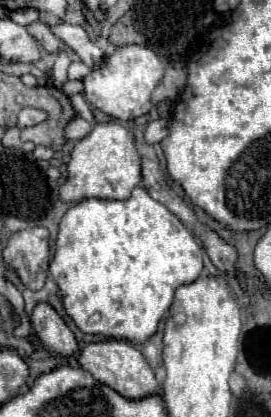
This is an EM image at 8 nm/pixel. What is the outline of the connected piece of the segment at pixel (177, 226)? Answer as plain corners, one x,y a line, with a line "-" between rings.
134,187
130,199
84,199
66,211
60,221
56,251
50,263
50,277
64,293
64,311
80,331
126,339
130,343
144,343
156,333
160,319
172,305
176,289
196,281
202,275
202,257
204,249
196,243
184,223
162,203
152,199
144,187

